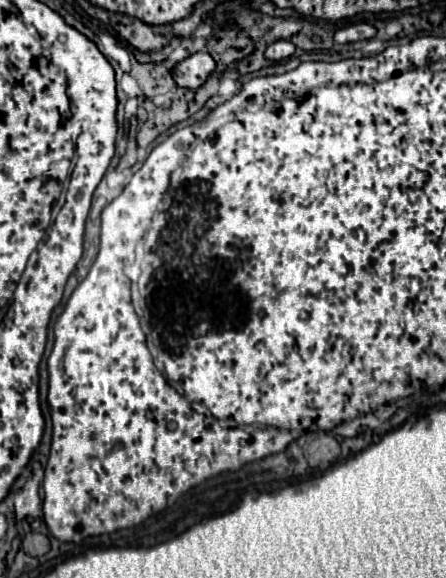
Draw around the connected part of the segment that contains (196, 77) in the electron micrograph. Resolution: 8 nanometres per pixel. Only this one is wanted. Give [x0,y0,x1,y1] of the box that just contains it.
[173,51,215,89]

